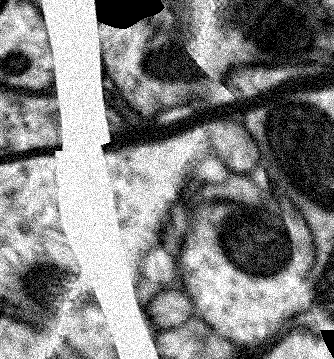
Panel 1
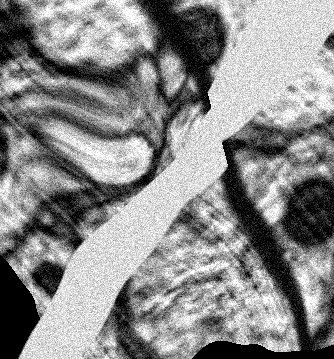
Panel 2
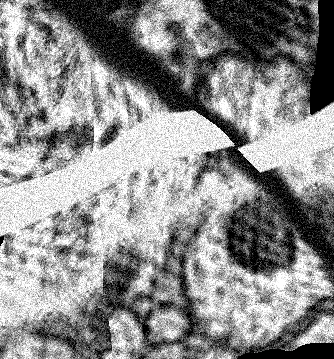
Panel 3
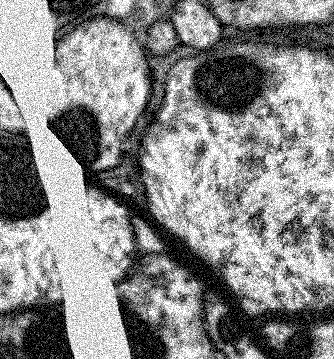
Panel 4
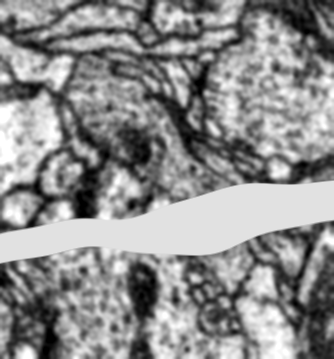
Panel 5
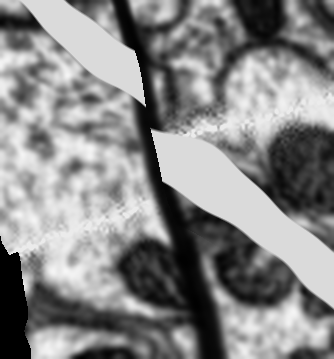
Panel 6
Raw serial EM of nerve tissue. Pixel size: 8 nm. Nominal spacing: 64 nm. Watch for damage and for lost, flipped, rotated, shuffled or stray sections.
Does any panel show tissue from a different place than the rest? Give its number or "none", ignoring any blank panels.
5

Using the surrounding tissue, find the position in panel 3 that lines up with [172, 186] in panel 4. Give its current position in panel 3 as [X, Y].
[170, 183]

